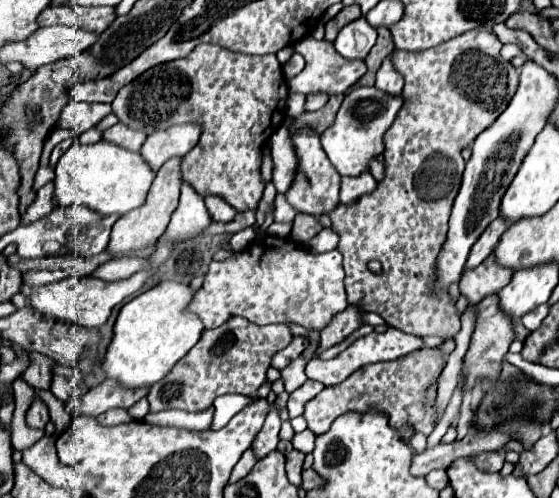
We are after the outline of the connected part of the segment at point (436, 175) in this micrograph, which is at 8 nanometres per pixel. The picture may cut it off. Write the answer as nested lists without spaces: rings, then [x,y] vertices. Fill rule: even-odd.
[[[481,26],[425,52],[397,50],[393,64],[405,78],[405,106],[385,134],[385,178],[379,182],[375,192],[365,194],[357,204],[339,204],[329,214],[333,230],[341,236],[337,250],[343,254],[345,290],[349,304],[357,306],[359,310],[365,308],[365,312],[377,312],[387,326],[405,334],[453,338],[459,332],[461,320],[449,290],[441,292],[441,296],[429,296],[427,288],[433,284],[437,256],[447,236],[447,220],[465,170],[461,150],[467,148],[485,128],[497,120],[497,116],[507,108],[519,84],[519,74],[513,64],[499,56],[501,46],[503,44],[497,40],[497,36],[493,36],[489,28]],[[369,260],[379,260],[383,264],[383,272],[371,274],[367,270]]]

